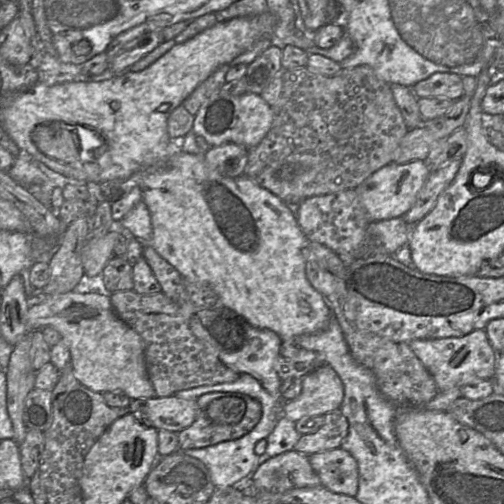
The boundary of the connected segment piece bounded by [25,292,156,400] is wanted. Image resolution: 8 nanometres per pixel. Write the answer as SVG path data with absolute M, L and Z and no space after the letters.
M69 292L50 297L43 303L29 306L25 315L25 325L27 332L37 329L41 330L46 326L53 327L69 347L75 378L93 392L120 391L131 400L156 397L155 390L146 370L143 340L135 330L117 316L108 293Z

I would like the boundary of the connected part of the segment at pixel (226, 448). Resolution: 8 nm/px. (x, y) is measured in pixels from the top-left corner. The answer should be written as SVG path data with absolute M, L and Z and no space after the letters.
M241 374L237 380L230 383L218 383L214 385L204 385L191 389L180 390L174 393L173 396L187 400L197 400L198 397L212 392L236 392L245 394L259 401L262 407L260 421L244 436L235 440L220 442L216 445L205 448L187 449L182 451L184 455L196 458L204 463L209 470L211 480L215 488L222 489L228 486L233 486L244 477L252 475L254 470L259 466L259 464L257 464L258 455L256 455L254 451L255 445L261 439L266 439L276 426L281 416L281 403L283 401L270 394L256 378L249 374Z

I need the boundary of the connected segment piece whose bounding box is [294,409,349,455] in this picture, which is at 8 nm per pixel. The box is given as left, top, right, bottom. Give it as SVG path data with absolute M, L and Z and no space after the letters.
M340 409L324 415L324 424L314 433L303 434L294 450L311 455L338 448L348 435L349 423Z

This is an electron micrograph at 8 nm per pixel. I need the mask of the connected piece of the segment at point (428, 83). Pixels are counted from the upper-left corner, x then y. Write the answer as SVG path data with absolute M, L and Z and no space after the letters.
M444 72L432 74L430 77L416 83L411 89L419 98L441 96L457 100L465 94L462 76Z

